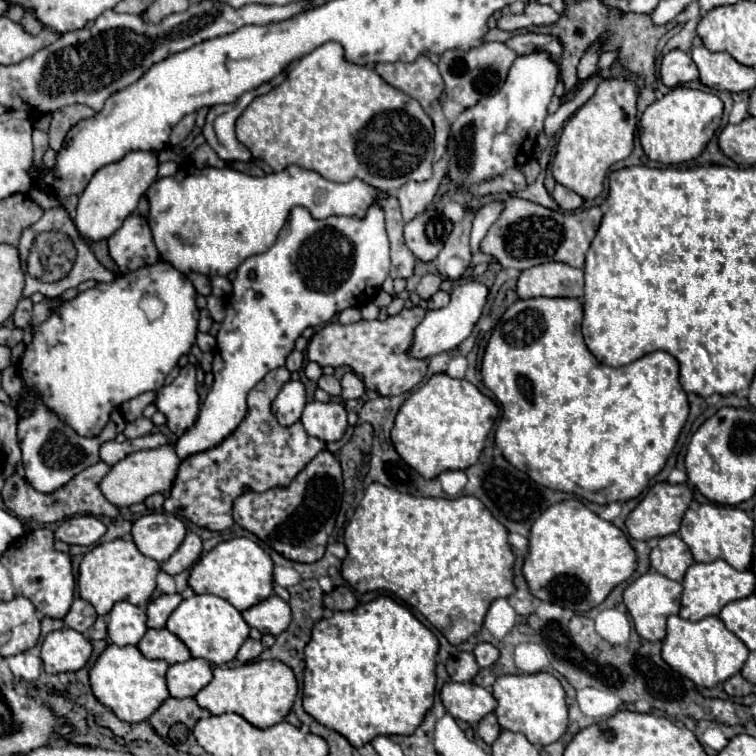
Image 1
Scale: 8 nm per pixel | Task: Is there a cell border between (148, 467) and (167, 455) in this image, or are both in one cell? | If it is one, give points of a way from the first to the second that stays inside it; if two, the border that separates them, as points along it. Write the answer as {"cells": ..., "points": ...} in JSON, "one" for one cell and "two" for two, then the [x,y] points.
{"cells":"one","points":[[155,458]]}

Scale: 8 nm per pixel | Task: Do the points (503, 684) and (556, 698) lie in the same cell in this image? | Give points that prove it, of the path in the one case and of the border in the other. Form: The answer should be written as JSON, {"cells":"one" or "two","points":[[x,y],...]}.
{"cells":"one","points":[[547,702]]}

